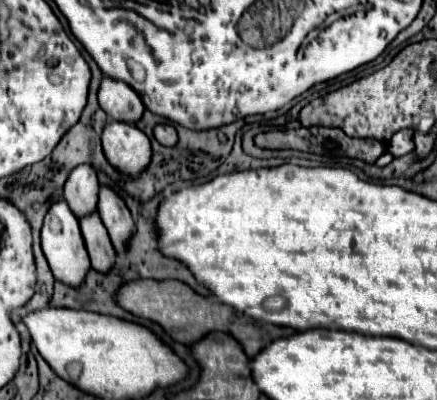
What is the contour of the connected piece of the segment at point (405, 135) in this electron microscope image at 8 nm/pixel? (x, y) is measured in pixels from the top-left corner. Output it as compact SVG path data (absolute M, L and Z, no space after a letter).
M405 128L405 130L399 130L391 142L389 142L389 152L399 158L403 154L409 154L415 150L415 142L413 142L413 130L411 128Z

